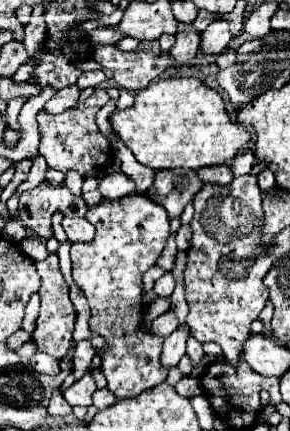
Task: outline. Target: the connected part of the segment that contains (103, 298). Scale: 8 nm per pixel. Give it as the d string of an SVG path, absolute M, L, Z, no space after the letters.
M138 191L128 193L120 199L102 199L98 205L88 207L86 219L96 227L96 237L90 245L72 245L70 247L70 257L72 257L72 277L74 283L82 289L90 303L90 329L100 333L108 341L108 349L102 355L102 373L108 379L108 389L118 397L118 399L130 399L140 395L142 391L148 391L162 381L166 381L168 371L160 363L160 353L162 353L162 337L152 335L150 331L144 333L140 331L142 323L142 275L148 271L156 259L160 257L166 239L170 235L170 219L162 205L154 203L148 195L142 195Z

